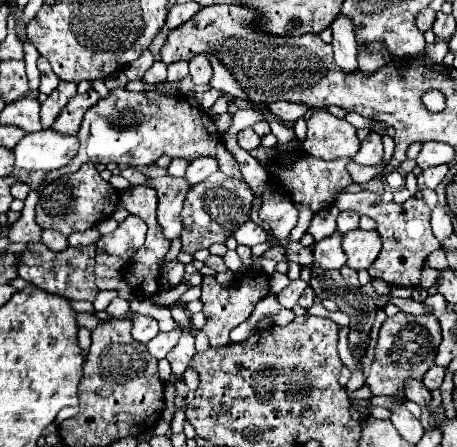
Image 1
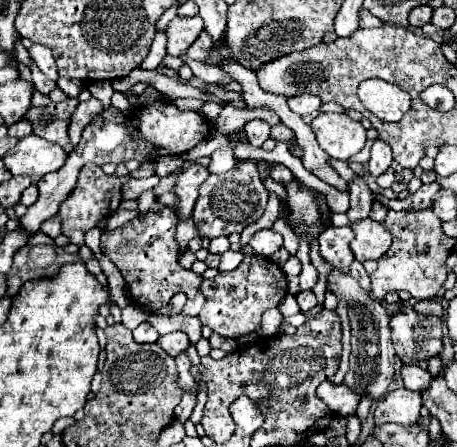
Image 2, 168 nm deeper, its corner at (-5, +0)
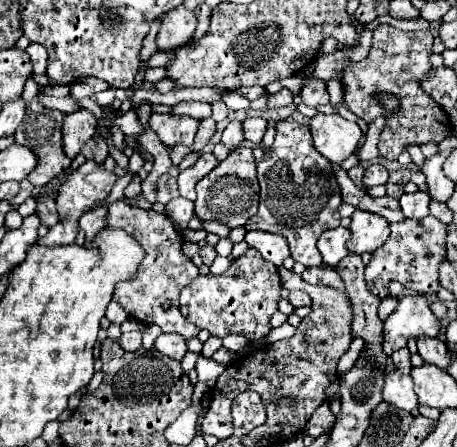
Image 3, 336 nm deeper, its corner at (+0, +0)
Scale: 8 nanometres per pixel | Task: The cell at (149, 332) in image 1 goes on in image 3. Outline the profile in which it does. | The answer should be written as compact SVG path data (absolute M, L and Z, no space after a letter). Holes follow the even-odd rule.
M139 330L123 334L119 340L121 340L123 348L125 348L125 350L129 350L129 352L135 352L135 350L139 350L139 348L141 348L141 332L139 332Z

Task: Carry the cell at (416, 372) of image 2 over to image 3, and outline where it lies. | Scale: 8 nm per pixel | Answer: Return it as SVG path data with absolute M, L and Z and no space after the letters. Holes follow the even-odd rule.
M401 348L401 350L397 350L397 352L391 356L391 360L393 360L393 364L395 364L395 368L397 368L399 372L411 374L411 370L413 370L413 364L411 364L411 352L409 352L407 348Z

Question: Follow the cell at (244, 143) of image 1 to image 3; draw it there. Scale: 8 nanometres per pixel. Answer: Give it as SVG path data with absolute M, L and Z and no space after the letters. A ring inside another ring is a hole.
M247 118L243 120L243 134L245 134L245 140L247 142L253 142L253 144L259 144L263 134L265 134L265 128L267 128L267 120L265 118Z

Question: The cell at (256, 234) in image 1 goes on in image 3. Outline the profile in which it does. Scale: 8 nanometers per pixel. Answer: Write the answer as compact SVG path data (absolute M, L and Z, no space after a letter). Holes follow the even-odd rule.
M253 230L253 232L247 232L245 234L245 242L259 250L259 254L273 262L275 266L281 266L283 260L289 256L289 246L287 246L287 240L283 236L277 236L277 234L271 234L271 232L263 232L263 230Z

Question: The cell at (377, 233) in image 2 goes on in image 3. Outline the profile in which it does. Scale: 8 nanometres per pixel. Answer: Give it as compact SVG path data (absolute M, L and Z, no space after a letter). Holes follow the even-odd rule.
M355 210L355 214L351 216L349 230L351 230L351 240L347 242L347 248L353 254L365 254L365 252L373 254L389 238L387 220L363 210Z

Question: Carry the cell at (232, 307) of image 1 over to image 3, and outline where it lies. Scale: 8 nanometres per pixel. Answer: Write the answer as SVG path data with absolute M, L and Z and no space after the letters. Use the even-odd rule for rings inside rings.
M249 248L241 258L233 260L225 274L199 276L181 290L181 314L197 328L205 328L211 336L225 338L227 334L243 334L247 340L257 340L271 332L269 318L277 310L281 280L275 264L269 264L261 254Z

